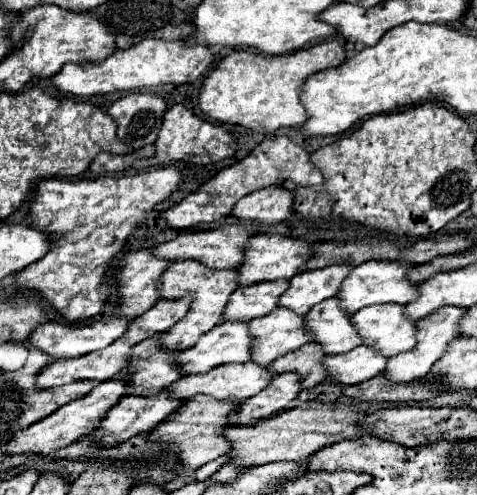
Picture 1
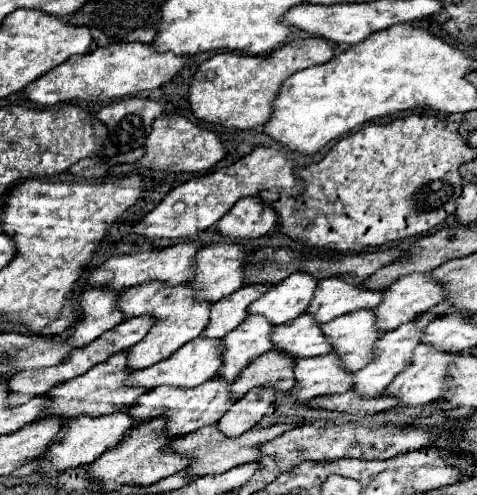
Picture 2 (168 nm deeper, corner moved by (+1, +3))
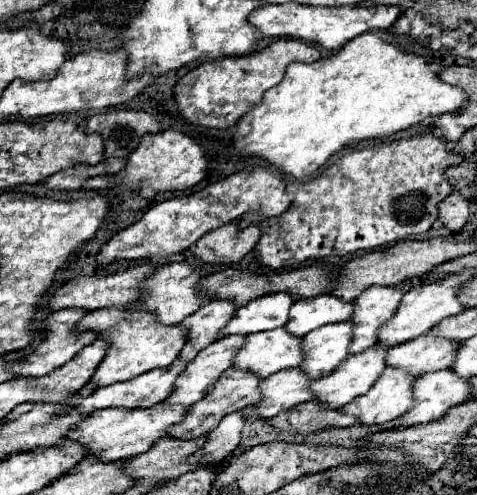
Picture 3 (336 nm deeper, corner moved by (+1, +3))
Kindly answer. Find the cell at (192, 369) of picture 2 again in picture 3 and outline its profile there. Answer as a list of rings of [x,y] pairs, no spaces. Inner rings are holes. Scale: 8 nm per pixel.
[[[176,358],[176,362],[172,362],[170,366],[164,366],[164,368],[156,368],[156,370],[150,370],[148,374],[140,374],[132,380],[126,380],[126,382],[116,382],[114,386],[104,386],[104,388],[96,388],[96,392],[80,402],[76,402],[74,406],[78,410],[84,410],[86,414],[94,412],[94,410],[102,410],[102,408],[110,408],[110,406],[118,406],[118,408],[140,408],[140,406],[154,406],[156,402],[164,402],[172,392],[174,392],[174,382],[176,378],[184,372],[186,368],[186,362]]]

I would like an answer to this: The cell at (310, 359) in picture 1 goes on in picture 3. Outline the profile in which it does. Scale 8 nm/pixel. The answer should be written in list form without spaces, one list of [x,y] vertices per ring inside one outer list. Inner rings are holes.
[[[228,368],[220,380],[216,382],[216,386],[210,388],[210,392],[200,400],[196,402],[194,406],[188,408],[188,416],[172,426],[170,430],[170,436],[174,438],[184,438],[184,440],[190,440],[190,438],[196,438],[196,436],[206,436],[210,430],[214,430],[220,420],[230,414],[230,412],[236,412],[236,410],[242,410],[246,406],[252,406],[252,404],[258,404],[260,398],[262,398],[262,390],[260,390],[260,378],[254,374],[254,372],[248,372],[248,370],[240,370],[240,368]]]

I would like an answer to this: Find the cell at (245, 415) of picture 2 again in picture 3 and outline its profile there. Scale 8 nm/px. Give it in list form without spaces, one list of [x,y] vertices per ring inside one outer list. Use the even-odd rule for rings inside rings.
[[[232,412],[222,418],[222,422],[208,434],[202,450],[198,450],[188,462],[224,462],[240,444],[240,432],[244,428],[244,414]]]

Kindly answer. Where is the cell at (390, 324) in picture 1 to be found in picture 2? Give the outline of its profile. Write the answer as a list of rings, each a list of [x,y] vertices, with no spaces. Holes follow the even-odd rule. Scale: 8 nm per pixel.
[[[356,310],[320,326],[332,344],[332,352],[340,356],[344,370],[356,372],[372,358],[372,346],[382,334],[374,328],[374,322],[372,310]]]

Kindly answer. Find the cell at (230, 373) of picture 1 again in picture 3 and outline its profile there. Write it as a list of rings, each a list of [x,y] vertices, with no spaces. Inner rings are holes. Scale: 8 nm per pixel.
[[[158,402],[156,406],[150,408],[132,408],[132,410],[106,408],[106,410],[96,410],[92,418],[80,422],[72,432],[68,432],[66,438],[84,444],[86,454],[98,454],[100,458],[114,462],[114,460],[124,460],[124,458],[144,454],[160,438],[166,438],[170,426],[182,422],[186,414],[188,414],[186,406],[166,404],[166,402]]]

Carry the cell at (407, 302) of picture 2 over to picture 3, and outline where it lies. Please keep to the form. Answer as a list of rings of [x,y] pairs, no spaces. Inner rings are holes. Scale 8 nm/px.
[[[370,286],[354,300],[356,312],[352,314],[354,340],[350,346],[350,354],[358,354],[368,346],[376,344],[376,336],[382,324],[386,324],[398,310],[404,292],[398,286]]]

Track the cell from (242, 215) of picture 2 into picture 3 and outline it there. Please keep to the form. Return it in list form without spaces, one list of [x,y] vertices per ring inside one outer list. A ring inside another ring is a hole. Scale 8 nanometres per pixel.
[[[238,220],[204,234],[194,246],[194,254],[206,264],[234,264],[242,260],[260,240],[260,226],[252,224],[248,228],[238,228]]]

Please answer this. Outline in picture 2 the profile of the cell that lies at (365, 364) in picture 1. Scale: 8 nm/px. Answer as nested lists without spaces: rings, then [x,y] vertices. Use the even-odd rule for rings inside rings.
[[[338,354],[302,358],[294,364],[294,388],[290,394],[298,402],[308,402],[324,394],[342,394],[352,386],[352,374],[342,368]]]

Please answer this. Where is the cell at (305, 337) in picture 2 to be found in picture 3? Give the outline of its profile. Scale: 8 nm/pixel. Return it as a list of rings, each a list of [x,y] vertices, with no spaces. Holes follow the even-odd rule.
[[[286,328],[248,334],[242,350],[234,358],[234,366],[268,378],[270,374],[298,366],[304,360],[304,348],[300,344],[302,338],[290,334]]]

